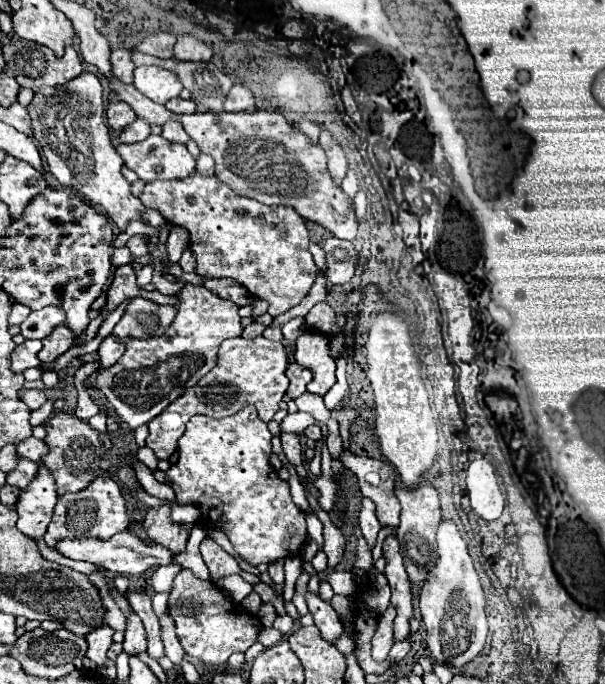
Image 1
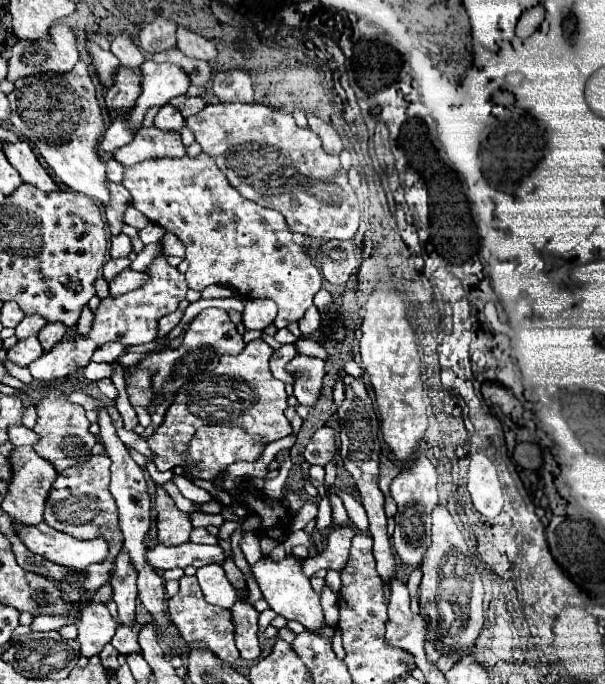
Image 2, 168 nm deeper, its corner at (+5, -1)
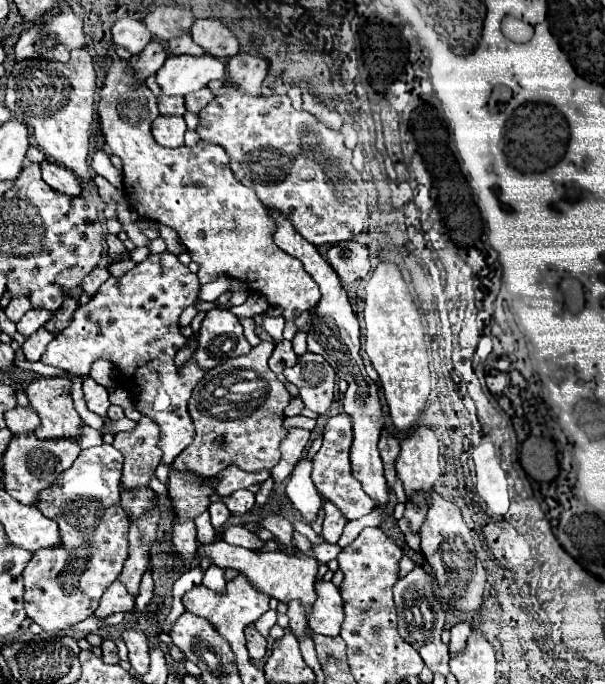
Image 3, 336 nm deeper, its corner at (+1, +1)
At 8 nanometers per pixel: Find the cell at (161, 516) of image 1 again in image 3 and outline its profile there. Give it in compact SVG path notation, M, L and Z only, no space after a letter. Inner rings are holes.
M171 469L169 475L169 497L173 503L175 517L179 521L195 519L207 507L211 505L209 497L215 493L215 489L209 485L209 481L219 477L203 477L189 471L175 471Z

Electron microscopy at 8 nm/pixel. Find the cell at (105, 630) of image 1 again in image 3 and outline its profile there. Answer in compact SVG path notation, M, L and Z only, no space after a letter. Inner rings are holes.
M117 579L101 597L101 603L95 611L97 617L109 617L117 611L133 611L135 609L135 595L127 591L127 587Z

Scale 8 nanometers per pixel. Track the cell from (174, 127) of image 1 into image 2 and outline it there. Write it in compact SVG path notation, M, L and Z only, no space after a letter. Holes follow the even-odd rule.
M163 105L155 117L155 127L161 131L181 131L185 125L181 113L171 107L171 105Z

